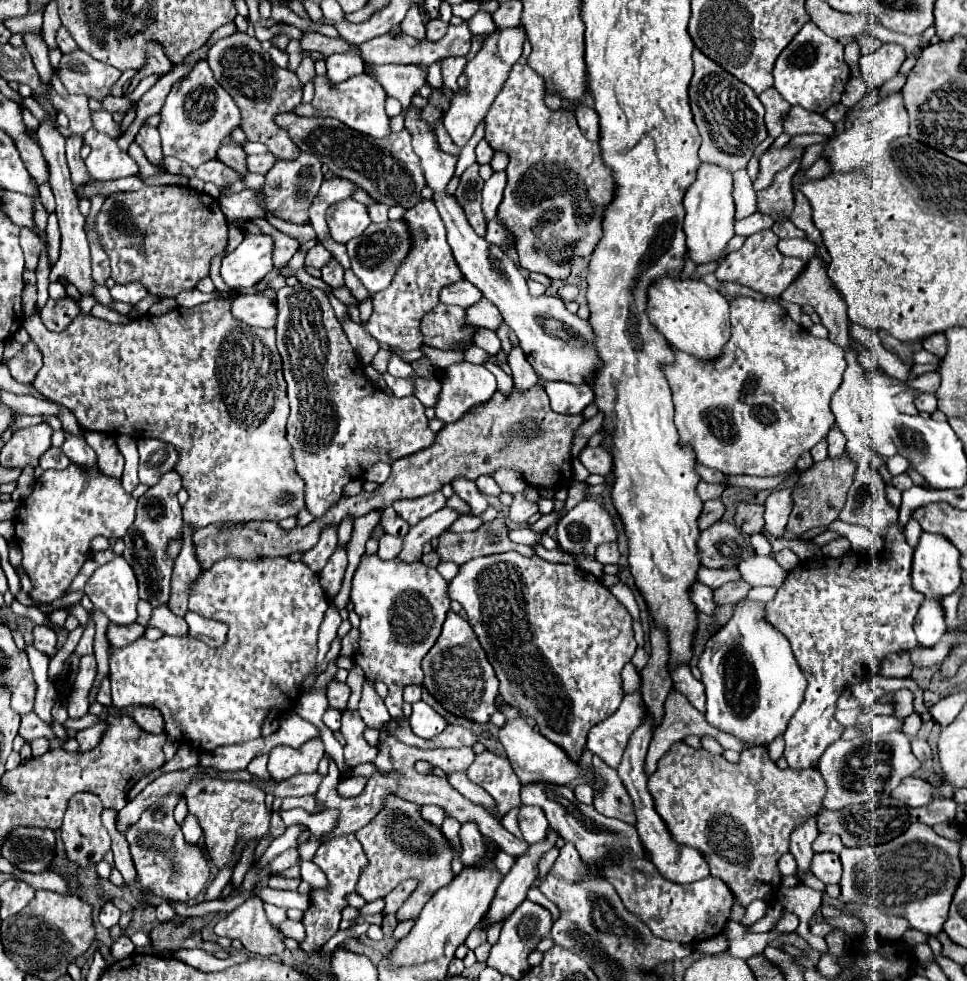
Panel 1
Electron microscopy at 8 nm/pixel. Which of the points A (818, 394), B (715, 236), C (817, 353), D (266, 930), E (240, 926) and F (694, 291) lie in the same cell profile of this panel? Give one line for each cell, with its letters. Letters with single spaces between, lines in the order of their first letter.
A C
B
D E
F

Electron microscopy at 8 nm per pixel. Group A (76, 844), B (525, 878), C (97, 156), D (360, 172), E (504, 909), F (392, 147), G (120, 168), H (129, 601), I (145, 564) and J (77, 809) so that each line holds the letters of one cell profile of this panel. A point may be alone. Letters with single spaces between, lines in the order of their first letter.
A J
B E
C G
D F
H
I

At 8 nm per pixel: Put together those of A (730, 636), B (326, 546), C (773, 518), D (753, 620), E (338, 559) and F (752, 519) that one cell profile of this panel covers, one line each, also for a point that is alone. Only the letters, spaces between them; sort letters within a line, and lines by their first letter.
A D
B
C
E
F

